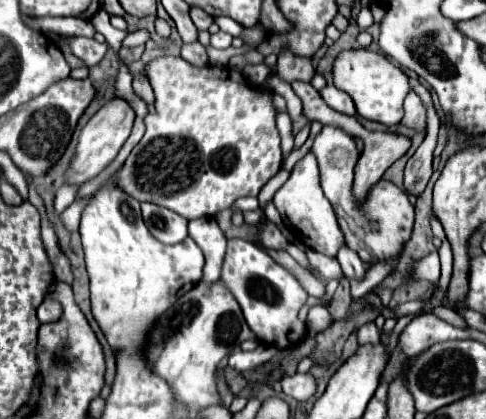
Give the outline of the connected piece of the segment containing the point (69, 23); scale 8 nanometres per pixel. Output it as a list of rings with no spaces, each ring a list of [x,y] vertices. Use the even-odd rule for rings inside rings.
[[[21,14],[21,20],[25,22],[25,26],[41,32],[53,30],[61,36],[87,36],[87,38],[95,36],[95,26],[83,18],[33,18]]]

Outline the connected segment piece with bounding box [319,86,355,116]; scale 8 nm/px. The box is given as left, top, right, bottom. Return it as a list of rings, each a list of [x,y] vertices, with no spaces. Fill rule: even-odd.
[[[325,86],[323,90],[319,90],[319,94],[333,110],[355,116],[355,106],[353,106],[353,100],[347,96],[347,92],[343,92],[343,90],[335,88],[335,86]]]

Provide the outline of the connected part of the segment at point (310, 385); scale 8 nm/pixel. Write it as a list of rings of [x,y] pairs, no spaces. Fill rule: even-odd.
[[[293,374],[281,380],[281,388],[285,394],[303,402],[315,394],[315,378],[311,374]]]

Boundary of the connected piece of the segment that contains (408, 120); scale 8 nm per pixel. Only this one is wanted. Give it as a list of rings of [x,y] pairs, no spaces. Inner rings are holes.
[[[409,92],[405,98],[405,116],[401,124],[419,134],[425,134],[427,130],[427,108],[415,92]]]

